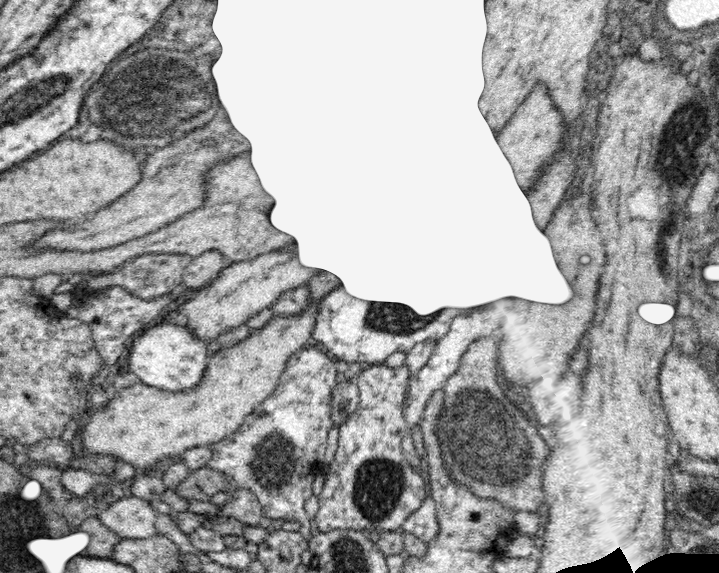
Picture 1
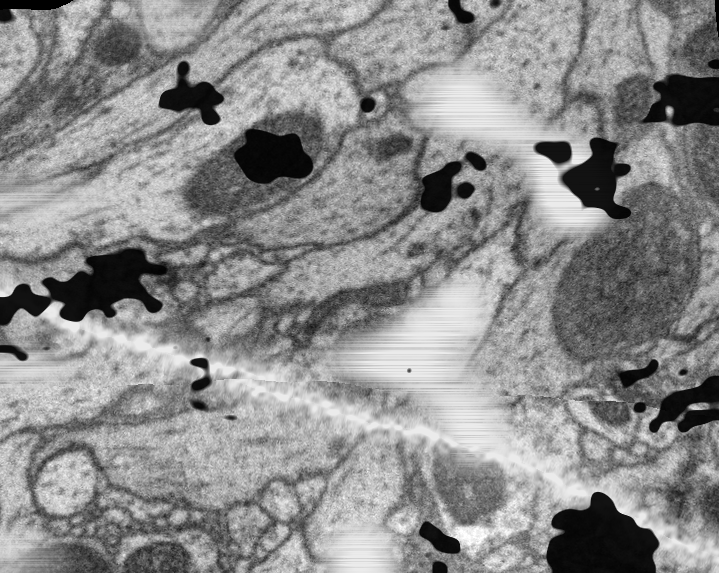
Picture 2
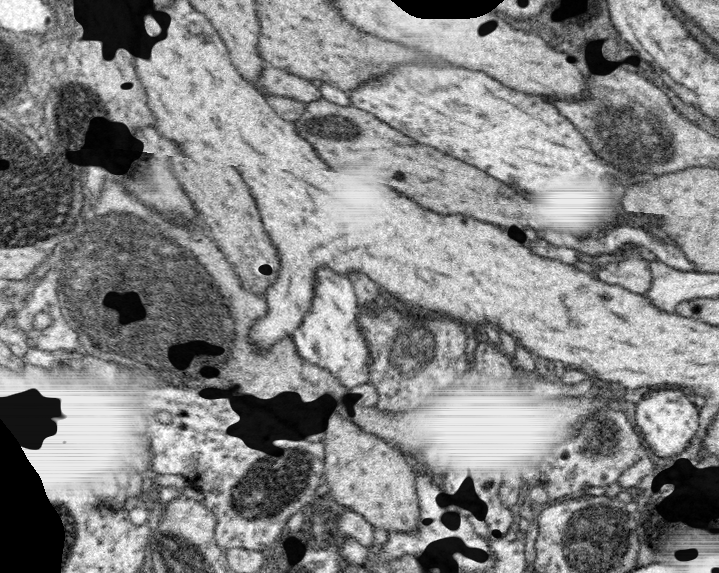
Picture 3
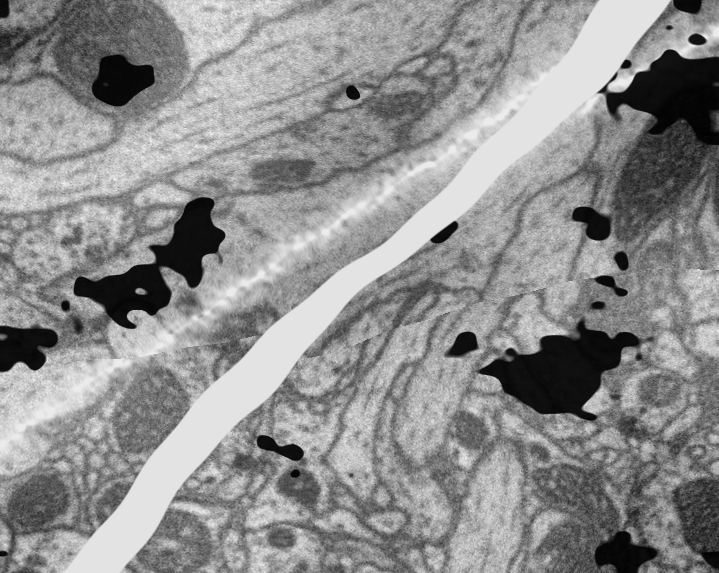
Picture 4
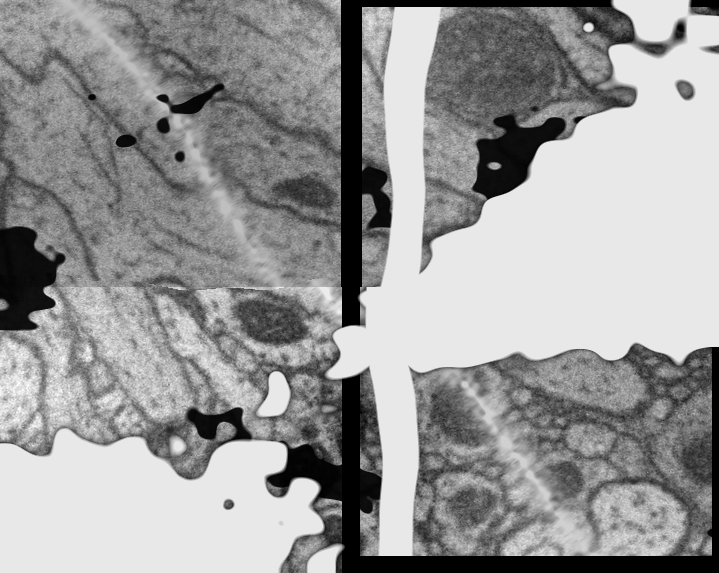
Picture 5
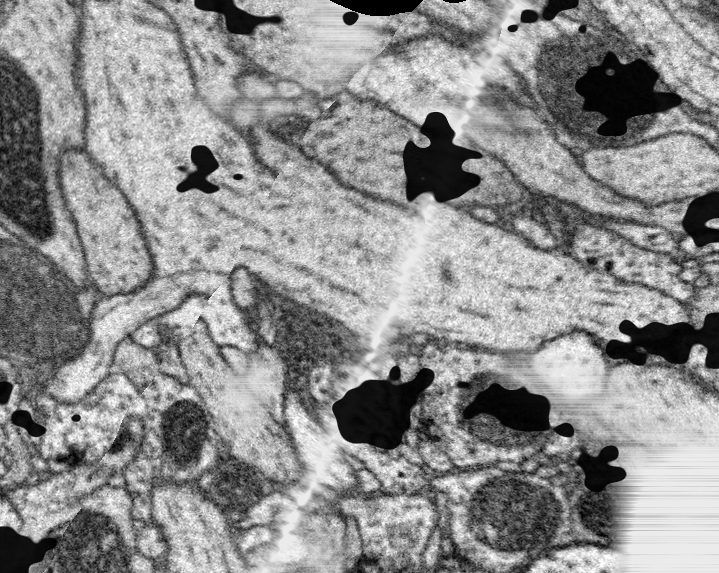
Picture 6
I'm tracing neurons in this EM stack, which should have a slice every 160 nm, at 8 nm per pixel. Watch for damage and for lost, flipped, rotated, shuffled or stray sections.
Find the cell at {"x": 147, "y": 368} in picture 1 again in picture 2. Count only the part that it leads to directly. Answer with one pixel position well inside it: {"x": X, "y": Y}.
{"x": 65, "y": 485}

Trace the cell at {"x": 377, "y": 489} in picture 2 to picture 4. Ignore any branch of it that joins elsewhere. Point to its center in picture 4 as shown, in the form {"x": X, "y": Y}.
{"x": 537, "y": 258}

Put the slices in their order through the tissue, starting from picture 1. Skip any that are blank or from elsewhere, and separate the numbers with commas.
1, 5, 4, 6, 3, 2

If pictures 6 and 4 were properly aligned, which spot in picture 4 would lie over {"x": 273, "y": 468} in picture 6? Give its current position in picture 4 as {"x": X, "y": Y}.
{"x": 402, "y": 492}

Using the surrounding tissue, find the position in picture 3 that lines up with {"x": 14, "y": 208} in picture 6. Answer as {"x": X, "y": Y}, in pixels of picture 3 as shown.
{"x": 141, "y": 195}

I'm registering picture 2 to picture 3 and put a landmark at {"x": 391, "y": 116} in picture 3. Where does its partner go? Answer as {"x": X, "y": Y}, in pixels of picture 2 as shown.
{"x": 316, "y": 137}

